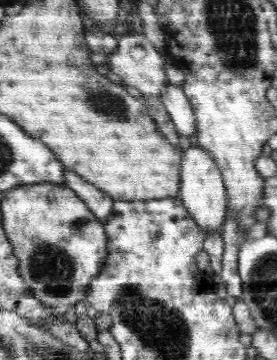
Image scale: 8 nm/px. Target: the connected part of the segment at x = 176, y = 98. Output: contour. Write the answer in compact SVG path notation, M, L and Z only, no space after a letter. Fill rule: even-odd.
M167 82L159 98L177 132L189 140L197 137L196 115L184 90Z

